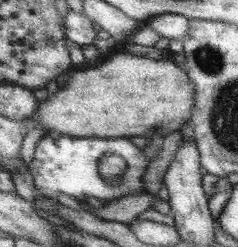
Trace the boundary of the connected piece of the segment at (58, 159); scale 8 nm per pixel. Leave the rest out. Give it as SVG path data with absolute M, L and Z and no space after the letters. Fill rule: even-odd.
M46 134L37 140L33 158L25 165L29 177L42 196L57 201L59 194L67 194L79 203L86 202L87 196L104 203L127 195L137 195L144 191L142 176L148 164L148 156L127 137L100 138L65 136L65 134ZM116 154L124 158L125 170L118 182L105 182L98 173L97 163L100 156Z

